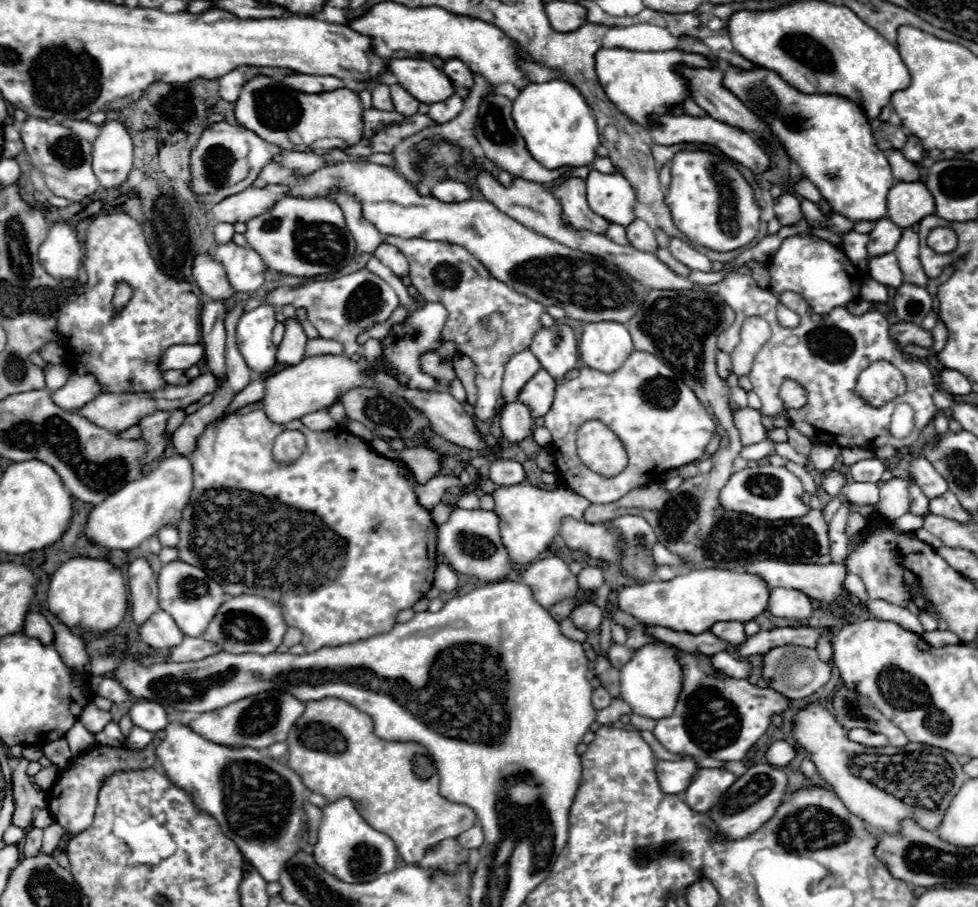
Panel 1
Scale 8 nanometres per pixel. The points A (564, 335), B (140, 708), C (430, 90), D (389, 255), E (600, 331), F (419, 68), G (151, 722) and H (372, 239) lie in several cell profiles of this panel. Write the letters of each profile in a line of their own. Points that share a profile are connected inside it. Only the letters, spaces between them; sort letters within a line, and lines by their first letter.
A
B G
C F
D
E
H

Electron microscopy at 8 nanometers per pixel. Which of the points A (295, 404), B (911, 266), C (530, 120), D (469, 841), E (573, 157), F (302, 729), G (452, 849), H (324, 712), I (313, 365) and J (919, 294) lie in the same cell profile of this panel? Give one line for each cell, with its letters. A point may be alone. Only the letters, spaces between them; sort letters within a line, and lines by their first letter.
A I
B
C E
D
F H
G
J

